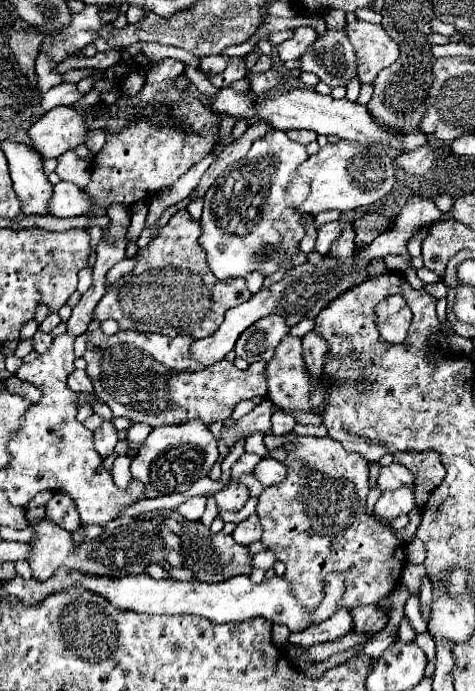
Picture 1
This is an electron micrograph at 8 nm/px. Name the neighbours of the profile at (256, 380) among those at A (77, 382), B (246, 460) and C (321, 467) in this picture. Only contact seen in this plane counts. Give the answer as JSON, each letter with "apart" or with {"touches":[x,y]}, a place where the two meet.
{"A":{"touches":[90,380]},"B":"apart","C":"apart"}

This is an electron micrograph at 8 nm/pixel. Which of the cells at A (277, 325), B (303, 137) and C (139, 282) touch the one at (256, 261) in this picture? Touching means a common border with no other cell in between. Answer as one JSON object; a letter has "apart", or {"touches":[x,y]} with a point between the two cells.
{"A":"apart","B":{"touches":[293,140]},"C":{"touches":[206,258]}}

